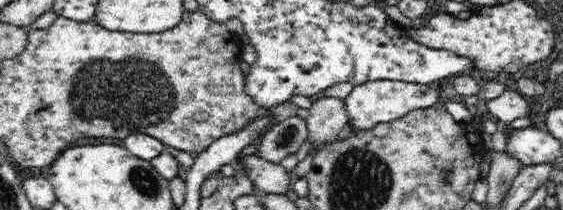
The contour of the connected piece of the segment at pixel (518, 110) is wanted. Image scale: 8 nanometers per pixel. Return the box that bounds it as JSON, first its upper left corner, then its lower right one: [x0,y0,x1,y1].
[486,91,529,123]

